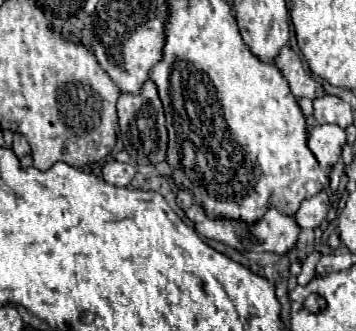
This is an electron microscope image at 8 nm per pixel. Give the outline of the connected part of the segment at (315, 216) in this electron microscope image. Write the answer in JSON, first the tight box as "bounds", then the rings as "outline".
{"bounds":[295,192,331,230],"outline":[[[319,192],[307,200],[301,202],[297,214],[295,214],[295,222],[307,230],[307,228],[315,228],[321,224],[321,220],[327,216],[327,210],[331,206],[331,200],[325,192]]]}

